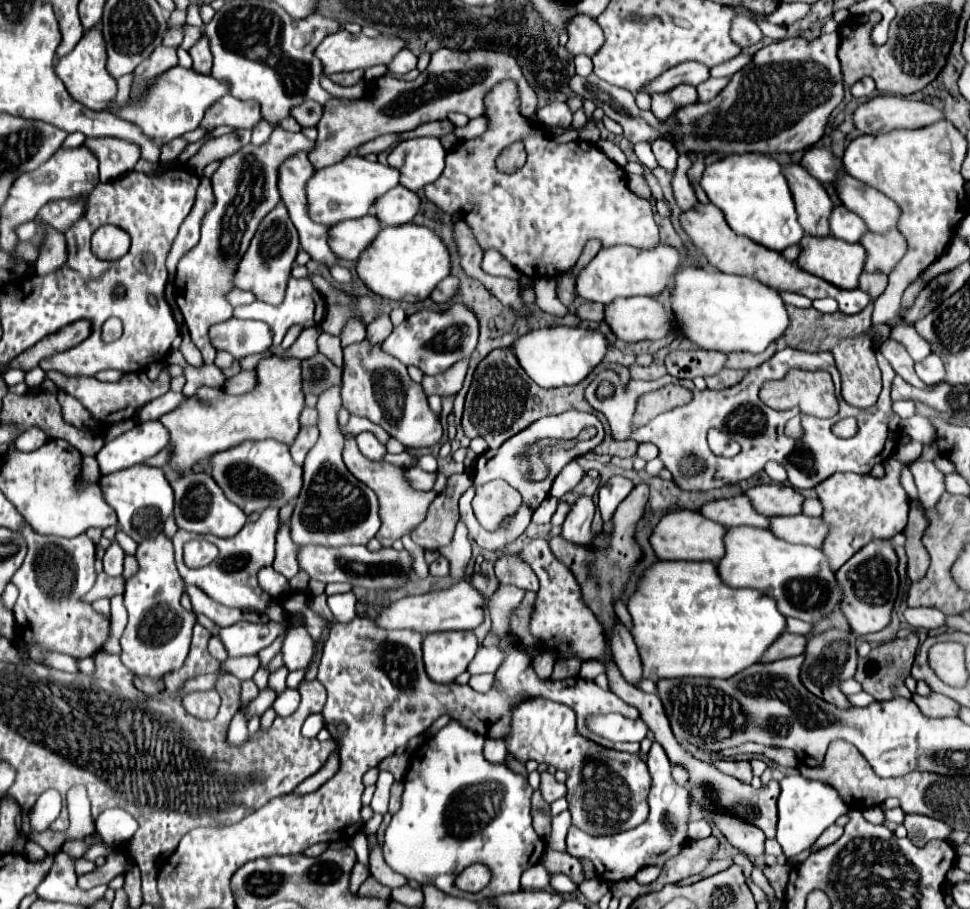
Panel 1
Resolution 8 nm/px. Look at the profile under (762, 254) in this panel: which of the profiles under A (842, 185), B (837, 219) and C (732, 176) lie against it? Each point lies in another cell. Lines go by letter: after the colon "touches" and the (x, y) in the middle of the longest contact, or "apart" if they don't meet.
A: apart
B: apart
C: touches (741, 235)

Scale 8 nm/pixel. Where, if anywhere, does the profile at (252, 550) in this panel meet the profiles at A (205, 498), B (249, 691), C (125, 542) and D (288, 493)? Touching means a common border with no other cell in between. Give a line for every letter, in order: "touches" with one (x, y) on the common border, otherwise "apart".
A: touches (225, 536)
B: apart
C: apart
D: touches (270, 507)

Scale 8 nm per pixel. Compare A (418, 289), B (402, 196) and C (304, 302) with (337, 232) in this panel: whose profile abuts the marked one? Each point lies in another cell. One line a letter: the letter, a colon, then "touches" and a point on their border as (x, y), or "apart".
A: touches (368, 243)
B: touches (377, 219)
C: apart

